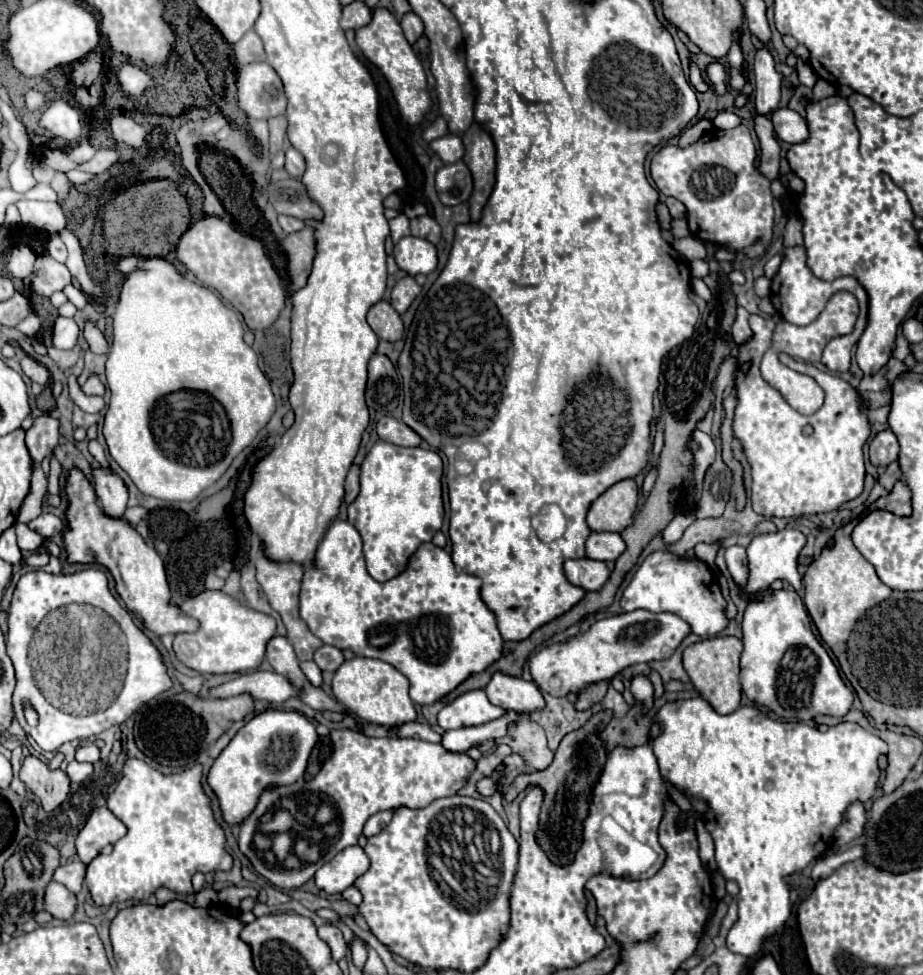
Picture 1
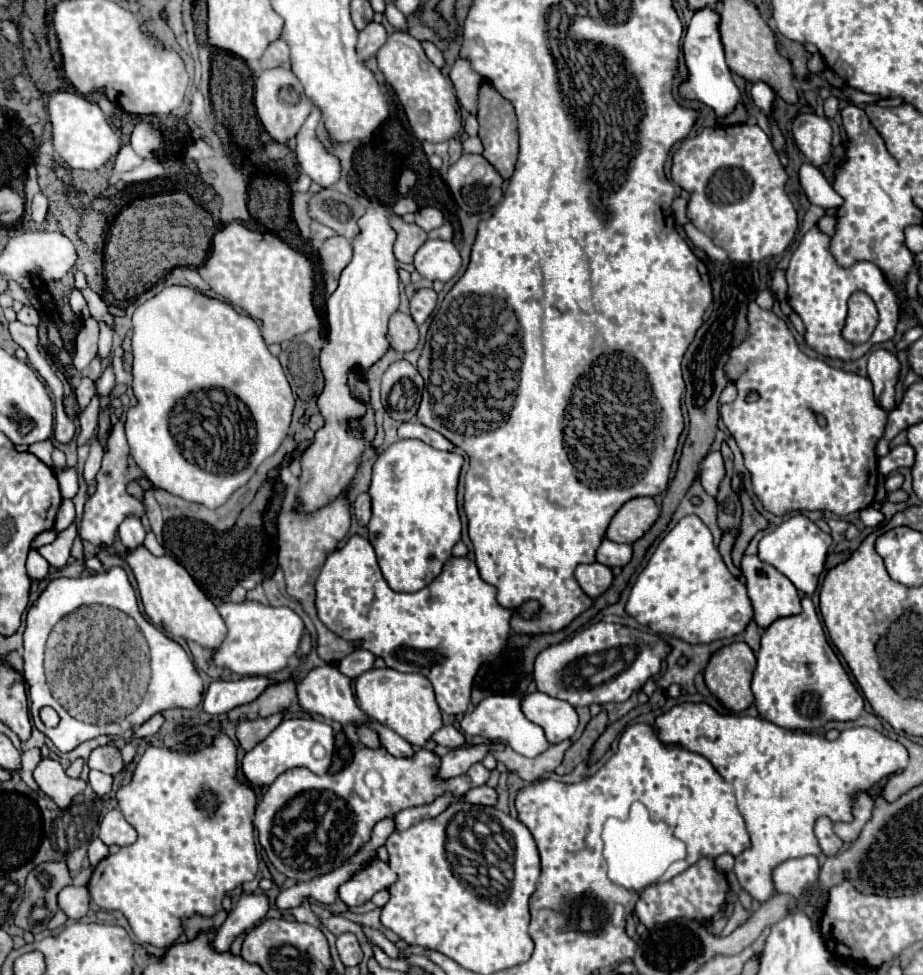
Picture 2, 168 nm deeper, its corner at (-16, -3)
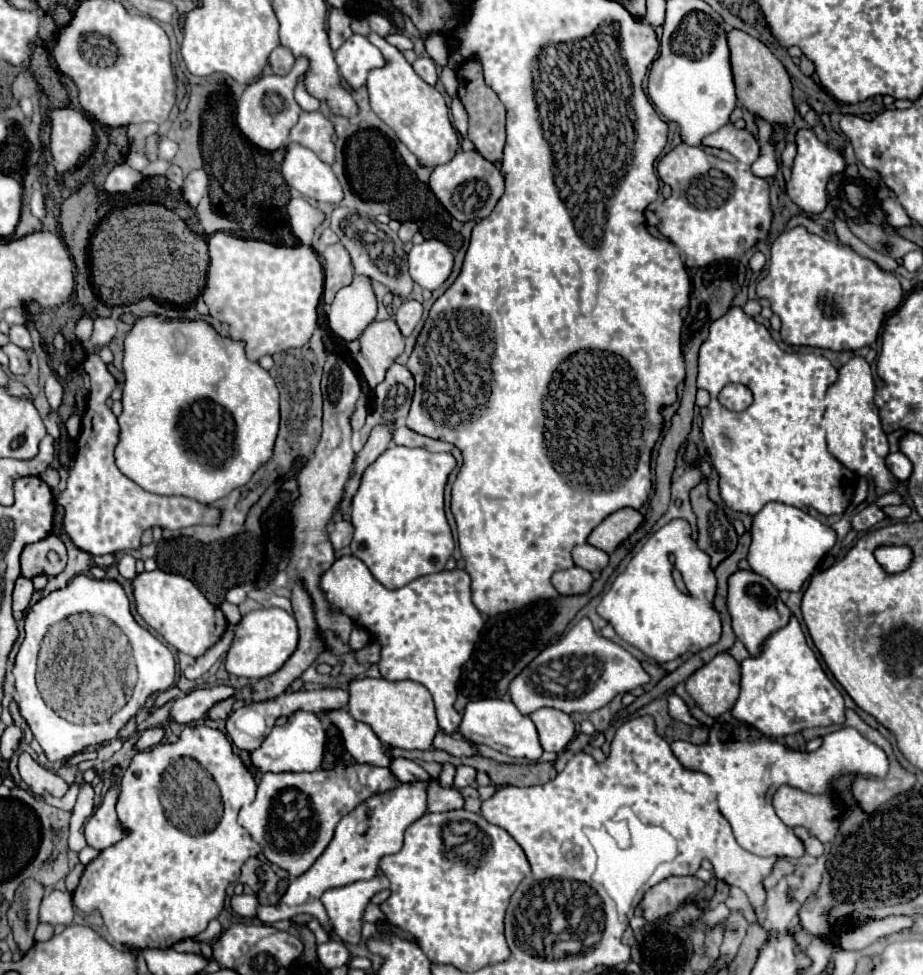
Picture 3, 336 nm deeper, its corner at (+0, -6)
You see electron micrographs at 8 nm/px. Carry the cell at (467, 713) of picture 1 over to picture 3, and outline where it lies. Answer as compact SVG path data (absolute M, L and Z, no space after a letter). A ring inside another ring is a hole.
M478 700L470 702L464 710L458 734L474 744L486 744L510 758L526 758L538 760L542 756L542 748L538 742L538 732L534 722L524 716L510 700Z

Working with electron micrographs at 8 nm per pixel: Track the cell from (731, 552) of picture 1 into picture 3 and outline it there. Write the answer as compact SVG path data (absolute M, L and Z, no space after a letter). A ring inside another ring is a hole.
M736 570L728 578L728 612L732 616L732 628L738 640L744 642L748 652L754 656L760 652L760 644L778 628L786 626L790 620L788 606L780 600L778 590L760 574L752 570Z

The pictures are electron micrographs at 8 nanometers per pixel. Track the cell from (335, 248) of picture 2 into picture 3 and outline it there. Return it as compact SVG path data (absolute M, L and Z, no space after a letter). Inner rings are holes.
M332 244L328 246L324 252L324 294L322 294L322 302L330 304L332 296L336 294L336 288L348 284L348 280L352 280L354 272L350 266L350 256L344 250L342 244Z

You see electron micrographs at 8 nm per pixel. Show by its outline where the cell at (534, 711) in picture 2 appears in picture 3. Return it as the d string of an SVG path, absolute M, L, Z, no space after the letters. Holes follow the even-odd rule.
M540 708L530 714L540 738L540 746L548 752L562 752L574 736L572 718L556 708Z

